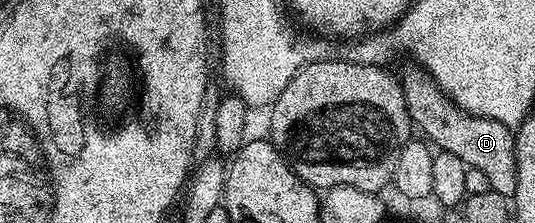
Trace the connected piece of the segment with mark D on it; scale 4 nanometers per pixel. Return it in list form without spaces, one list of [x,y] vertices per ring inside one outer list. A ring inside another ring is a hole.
[[[408,63],[399,72],[400,87],[406,99],[408,115],[413,126],[433,146],[457,154],[468,168],[481,170],[490,182],[491,190],[504,198],[515,196],[517,191],[517,159],[515,132],[494,118],[469,115],[448,98],[419,64]]]

